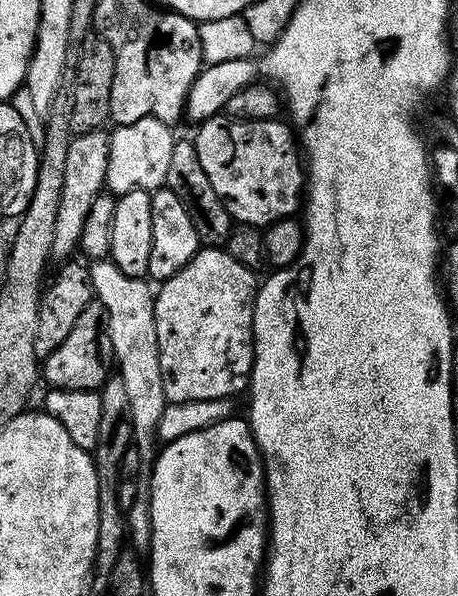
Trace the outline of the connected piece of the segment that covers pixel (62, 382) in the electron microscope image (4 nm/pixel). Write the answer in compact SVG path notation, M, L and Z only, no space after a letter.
M93 301L83 308L79 320L71 328L71 333L63 339L63 344L43 360L43 378L55 390L96 390L100 391L111 377L111 367L115 359L109 335L109 317L103 304Z

